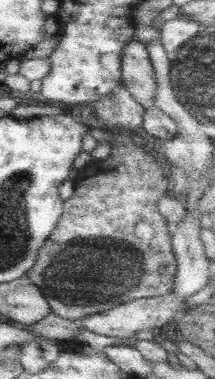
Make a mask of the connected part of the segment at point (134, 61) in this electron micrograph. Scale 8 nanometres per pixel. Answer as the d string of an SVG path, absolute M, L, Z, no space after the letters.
M136 37L127 41L119 64L121 86L145 110L151 108L156 81L145 46Z

